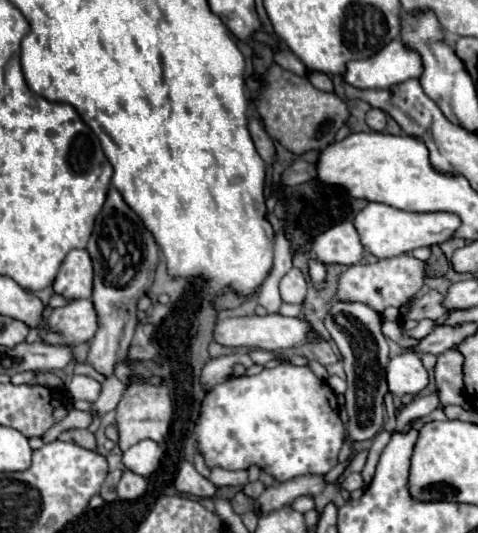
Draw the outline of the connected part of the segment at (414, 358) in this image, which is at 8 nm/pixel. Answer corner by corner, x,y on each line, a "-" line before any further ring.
410,351
392,357
386,367
386,373
390,393
396,397
418,395
430,381
428,371
424,369
420,357

